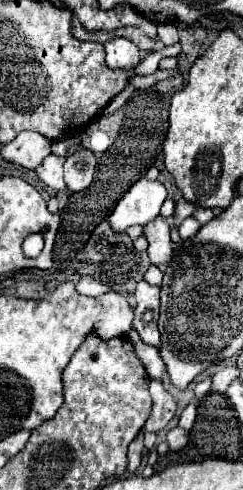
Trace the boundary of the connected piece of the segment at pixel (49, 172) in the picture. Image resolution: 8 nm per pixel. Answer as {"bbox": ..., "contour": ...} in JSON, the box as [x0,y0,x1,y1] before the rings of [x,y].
{"bbox":[34,144,82,192],"contour":[[[76,144],[76,146],[72,146],[72,148],[66,152],[66,156],[54,156],[54,154],[46,156],[46,158],[42,160],[42,164],[40,164],[34,172],[38,174],[38,178],[40,178],[46,186],[54,188],[56,192],[66,192],[66,190],[64,190],[64,178],[62,178],[62,166],[64,166],[66,158],[68,158],[70,154],[74,154],[76,150],[80,150],[80,148],[82,148],[82,144]]]}

